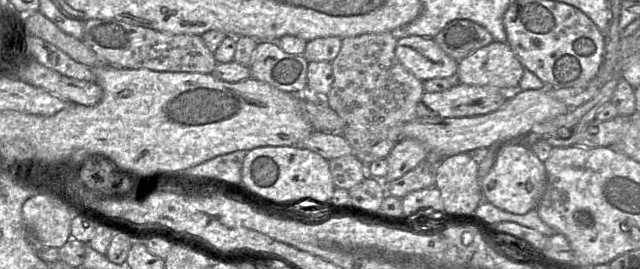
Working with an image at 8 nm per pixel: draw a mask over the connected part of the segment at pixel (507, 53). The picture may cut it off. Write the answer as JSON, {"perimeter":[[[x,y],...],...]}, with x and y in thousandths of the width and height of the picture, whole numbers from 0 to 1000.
{"perimeter":[[[770,152],[716,234],[711,305],[764,320],[788,342],[811,335],[820,249],[792,160]]]}

